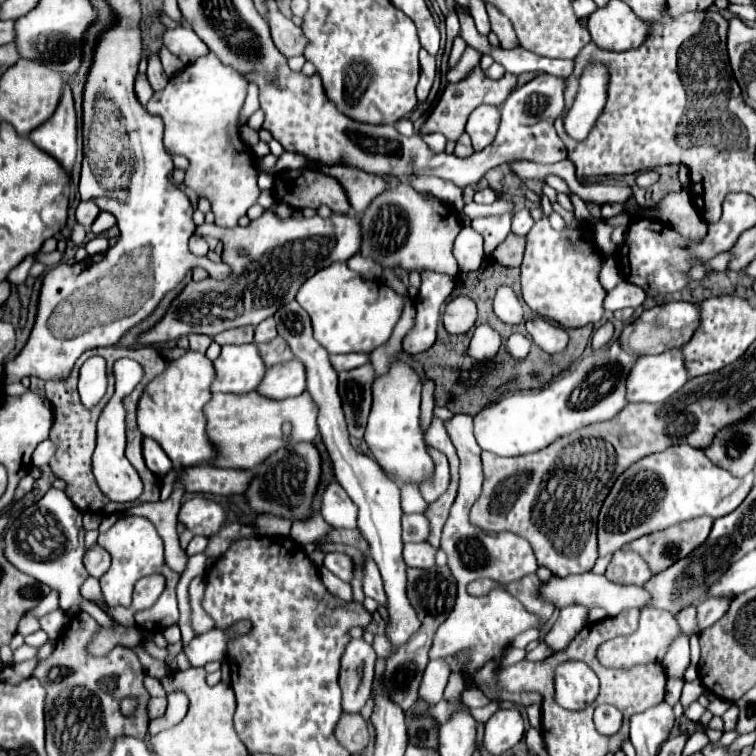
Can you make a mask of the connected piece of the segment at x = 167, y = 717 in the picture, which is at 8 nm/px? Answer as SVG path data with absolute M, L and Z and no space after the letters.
M171 693L171 695L167 695L167 703L169 705L167 705L165 715L149 723L149 733L151 735L177 725L185 717L185 713L187 713L187 697L183 693Z

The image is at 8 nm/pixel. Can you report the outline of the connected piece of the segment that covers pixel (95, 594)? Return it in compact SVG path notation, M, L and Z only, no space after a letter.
M89 577L89 579L85 581L85 585L83 585L83 597L87 597L87 599L95 601L101 609L107 609L107 603L105 603L105 599L103 599L103 595L101 595L99 581L97 581L97 579Z

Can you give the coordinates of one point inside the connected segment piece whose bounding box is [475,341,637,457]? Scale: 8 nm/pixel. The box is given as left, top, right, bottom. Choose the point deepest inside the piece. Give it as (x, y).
(521, 423)

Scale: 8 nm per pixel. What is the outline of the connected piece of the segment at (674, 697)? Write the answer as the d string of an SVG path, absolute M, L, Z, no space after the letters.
M667 679L665 701L669 701L669 705L675 705L681 697L681 689L683 689L683 679Z

